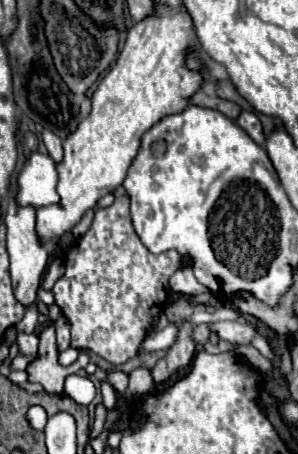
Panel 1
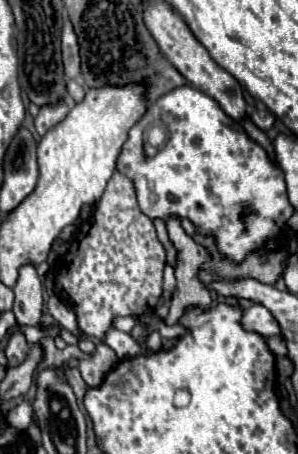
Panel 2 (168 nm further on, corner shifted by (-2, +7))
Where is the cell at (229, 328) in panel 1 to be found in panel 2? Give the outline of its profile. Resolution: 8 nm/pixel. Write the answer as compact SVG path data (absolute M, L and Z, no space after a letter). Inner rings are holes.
M258 303L244 311L242 325L248 331L256 331L256 333L260 333L264 337L272 337L272 335L280 335L282 333L278 321L274 319L274 315L264 305L258 305Z

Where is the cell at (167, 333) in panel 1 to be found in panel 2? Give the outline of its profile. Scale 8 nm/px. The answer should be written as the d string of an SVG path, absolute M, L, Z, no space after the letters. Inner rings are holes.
M110 329L110 333L106 333L104 337L104 343L118 353L118 359L128 359L142 351L136 339L132 339L128 333L118 331L118 329Z

